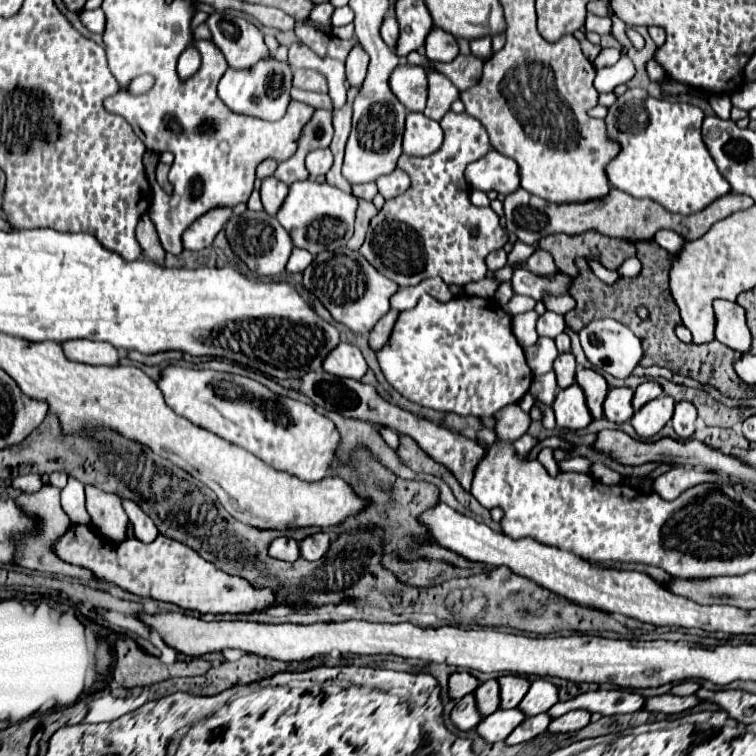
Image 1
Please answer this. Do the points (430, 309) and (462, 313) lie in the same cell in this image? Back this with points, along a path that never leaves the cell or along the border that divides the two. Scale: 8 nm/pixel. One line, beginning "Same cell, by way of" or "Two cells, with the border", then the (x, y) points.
Same cell, by way of (449, 315), (458, 308)

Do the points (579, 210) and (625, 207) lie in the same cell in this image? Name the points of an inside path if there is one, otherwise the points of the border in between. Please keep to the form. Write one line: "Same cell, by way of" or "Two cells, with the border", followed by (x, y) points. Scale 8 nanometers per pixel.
Same cell, by way of (621, 203)

